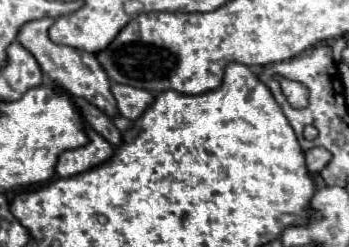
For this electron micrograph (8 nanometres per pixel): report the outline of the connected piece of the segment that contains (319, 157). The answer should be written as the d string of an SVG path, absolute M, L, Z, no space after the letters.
M310 149L306 153L306 167L308 167L308 173L312 177L318 175L318 171L322 171L322 167L326 167L326 163L330 161L330 153L326 149Z

